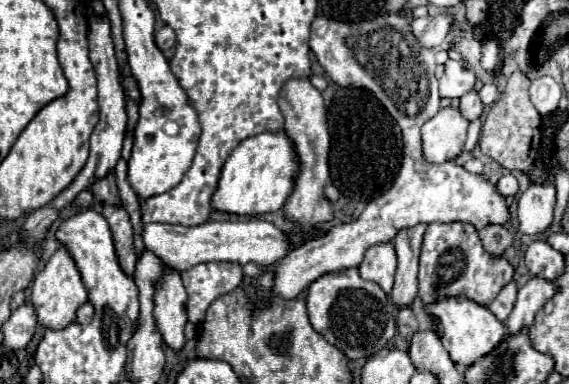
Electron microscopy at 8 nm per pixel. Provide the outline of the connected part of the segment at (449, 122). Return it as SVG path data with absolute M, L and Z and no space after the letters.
M446 106L422 126L422 146L428 162L454 160L466 142L468 120L458 108Z

